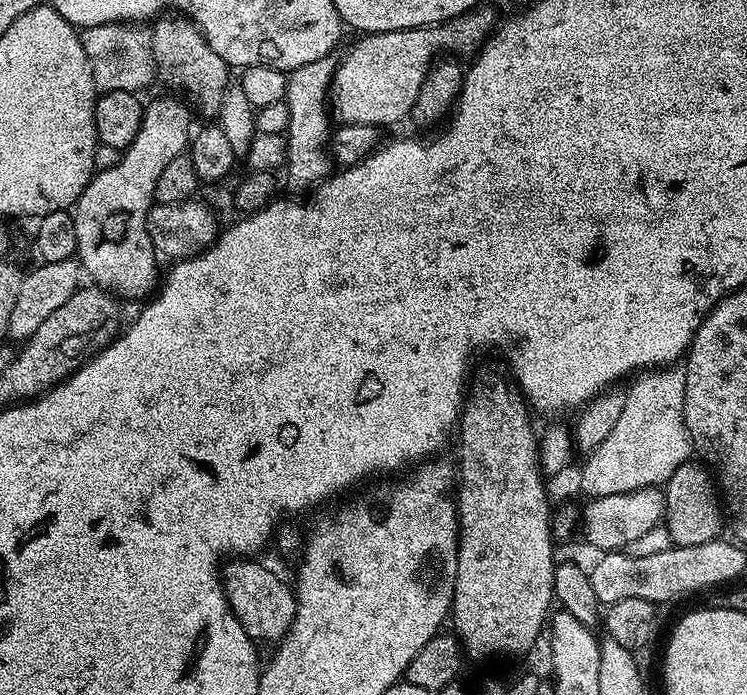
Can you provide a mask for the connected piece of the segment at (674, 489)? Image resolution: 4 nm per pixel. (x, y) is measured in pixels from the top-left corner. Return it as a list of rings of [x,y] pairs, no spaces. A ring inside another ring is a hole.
[[[685,462],[678,466],[678,470],[674,470],[671,479],[666,482],[662,524],[668,528],[669,538],[675,546],[702,546],[702,542],[717,539],[724,524],[725,509],[713,473],[703,463],[692,463]]]

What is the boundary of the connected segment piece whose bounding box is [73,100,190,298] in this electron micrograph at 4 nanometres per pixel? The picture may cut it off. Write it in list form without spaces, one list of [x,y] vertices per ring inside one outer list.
[[[156,100],[152,105],[147,105],[140,123],[140,133],[132,144],[123,149],[120,161],[110,166],[110,170],[96,172],[75,202],[73,224],[77,232],[75,255],[79,267],[86,273],[87,279],[88,276],[92,279],[89,281],[93,285],[117,297],[147,297],[157,287],[158,253],[150,242],[148,212],[154,203],[162,166],[185,151],[190,131],[189,105],[184,104],[176,100]]]

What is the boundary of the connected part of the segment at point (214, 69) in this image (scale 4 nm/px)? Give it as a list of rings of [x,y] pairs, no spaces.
[[[168,18],[157,19],[151,25],[153,28],[150,28],[152,62],[158,80],[169,84],[176,92],[184,91],[193,105],[200,104],[202,111],[220,112],[221,96],[230,84],[230,66],[225,60],[218,58],[214,50],[210,50],[210,46],[204,41],[204,35],[196,31],[191,23],[175,24],[172,20],[164,19]]]

